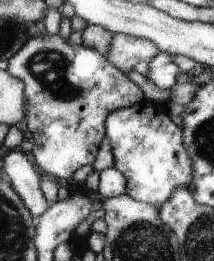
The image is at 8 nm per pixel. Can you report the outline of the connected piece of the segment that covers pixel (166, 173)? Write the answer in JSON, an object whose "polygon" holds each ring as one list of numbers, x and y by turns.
{"polygon":[[144,97,139,103,109,112,104,124,114,155,114,166,126,177,127,195,154,205,158,210,178,187,189,189,193,170,182,138,183,128,169,118,165,105]]}

